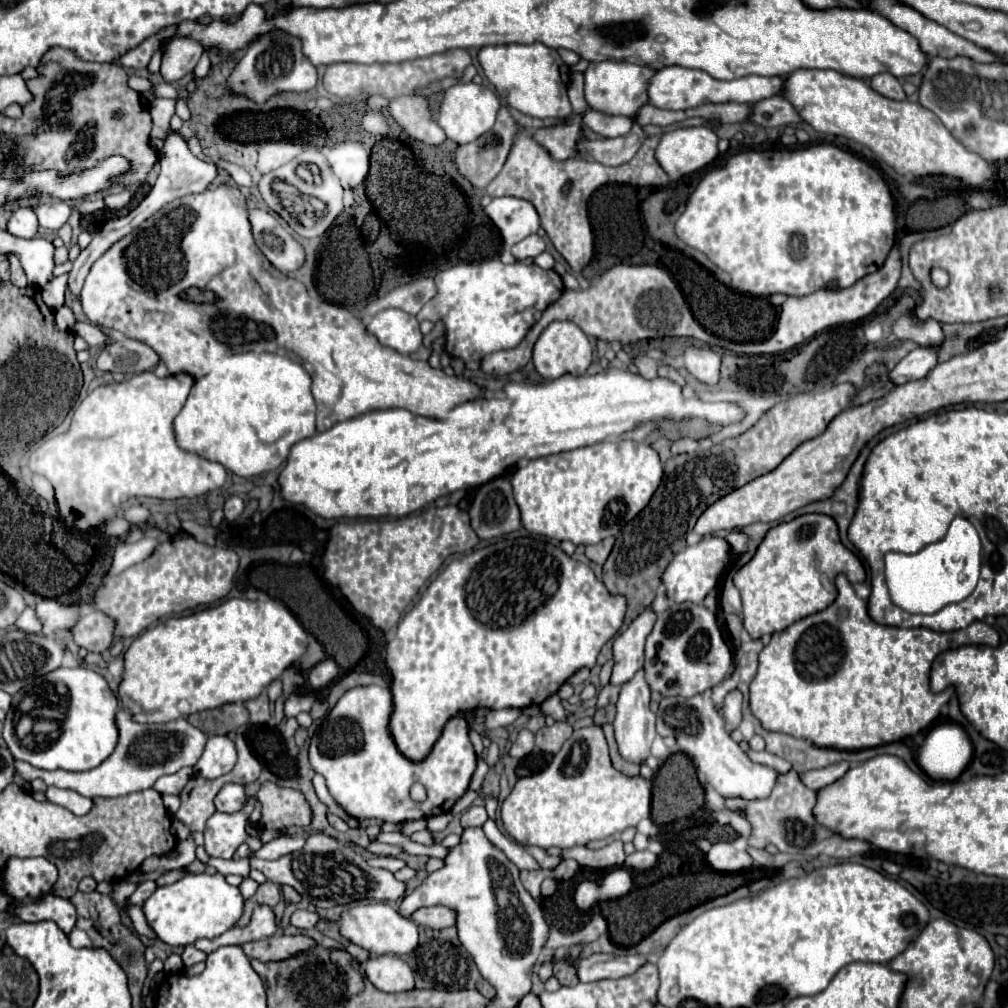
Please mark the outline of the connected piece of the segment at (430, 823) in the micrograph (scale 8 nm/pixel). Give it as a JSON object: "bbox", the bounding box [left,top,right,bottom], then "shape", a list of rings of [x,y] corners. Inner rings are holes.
{"bbox":[426,812,452,830],"shape":[[[450,812],[438,814],[438,816],[432,816],[432,818],[426,820],[426,828],[428,828],[428,830],[444,830],[450,820],[452,820],[452,814],[450,814]]]}

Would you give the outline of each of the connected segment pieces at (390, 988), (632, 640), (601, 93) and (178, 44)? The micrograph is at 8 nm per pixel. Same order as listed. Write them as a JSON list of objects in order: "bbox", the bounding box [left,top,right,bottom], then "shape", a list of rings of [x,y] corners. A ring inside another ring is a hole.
[{"bbox":[366,956,414,992],"shape":[[[370,956],[366,960],[366,976],[382,992],[404,992],[414,988],[414,974],[398,956]]]},{"bbox":[610,608,656,684],"shape":[[[652,608],[644,610],[644,614],[638,614],[638,618],[632,620],[628,630],[624,630],[620,636],[614,638],[614,670],[610,684],[624,684],[628,682],[638,668],[644,666],[644,642],[646,636],[652,632],[652,626],[656,622],[656,614]]]},{"bbox":[584,60,656,120],"shape":[[[612,60],[592,62],[588,66],[588,70],[584,72],[584,76],[586,76],[586,80],[584,80],[586,104],[590,110],[598,110],[606,116],[628,116],[632,120],[632,114],[636,114],[636,106],[644,106],[644,102],[648,102],[648,78],[652,78],[652,74],[656,74],[656,70],[652,70],[650,66],[636,66],[630,62],[612,62]]]},{"bbox":[162,38,202,82],"shape":[[[176,38],[168,44],[166,56],[162,58],[162,78],[166,82],[178,82],[190,76],[202,56],[202,46],[190,38]]]}]

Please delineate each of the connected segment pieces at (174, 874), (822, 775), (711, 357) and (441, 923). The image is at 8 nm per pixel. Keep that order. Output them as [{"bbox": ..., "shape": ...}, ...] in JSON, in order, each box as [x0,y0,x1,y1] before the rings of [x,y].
[{"bbox":[156,868,186,886],"shape":[[[184,868],[174,869],[163,876],[161,876],[159,879],[156,880],[156,883],[158,886],[163,886],[166,884],[173,884],[174,882],[178,881],[180,878],[184,877],[186,875]]]},{"bbox":[798,762,850,790],"shape":[[[838,762],[838,764],[832,764],[828,768],[804,770],[798,776],[800,776],[800,782],[804,782],[804,786],[808,786],[812,790],[818,790],[818,788],[824,788],[826,784],[832,784],[834,780],[838,780],[848,768],[850,768],[848,762]]]},{"bbox":[684,348,722,386],"shape":[[[688,348],[684,352],[684,364],[686,364],[686,370],[696,380],[710,384],[710,386],[718,384],[722,358],[714,350],[710,350],[710,348]]]},{"bbox":[410,906,454,928],"shape":[[[430,906],[430,908],[420,908],[410,916],[414,922],[430,926],[430,928],[446,928],[454,926],[454,912],[446,906]]]}]

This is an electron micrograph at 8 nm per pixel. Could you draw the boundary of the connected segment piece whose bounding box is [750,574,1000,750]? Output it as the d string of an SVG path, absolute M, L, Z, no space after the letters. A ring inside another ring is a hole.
M844 574L836 578L836 588L838 598L832 606L794 622L782 632L772 634L770 644L760 652L758 674L750 684L750 710L762 722L764 730L806 738L816 746L834 750L862 750L898 742L931 726L940 716L942 706L955 693L954 687L948 687L940 694L930 690L930 666L938 654L966 644L1000 644L998 632L984 622L974 622L966 630L958 632L892 628L876 624L866 612L866 602L856 596ZM842 610L848 614L846 618L838 620Z

